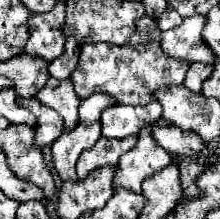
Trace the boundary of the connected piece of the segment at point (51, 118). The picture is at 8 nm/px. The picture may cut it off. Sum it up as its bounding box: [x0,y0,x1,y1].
[19,98,63,148]

